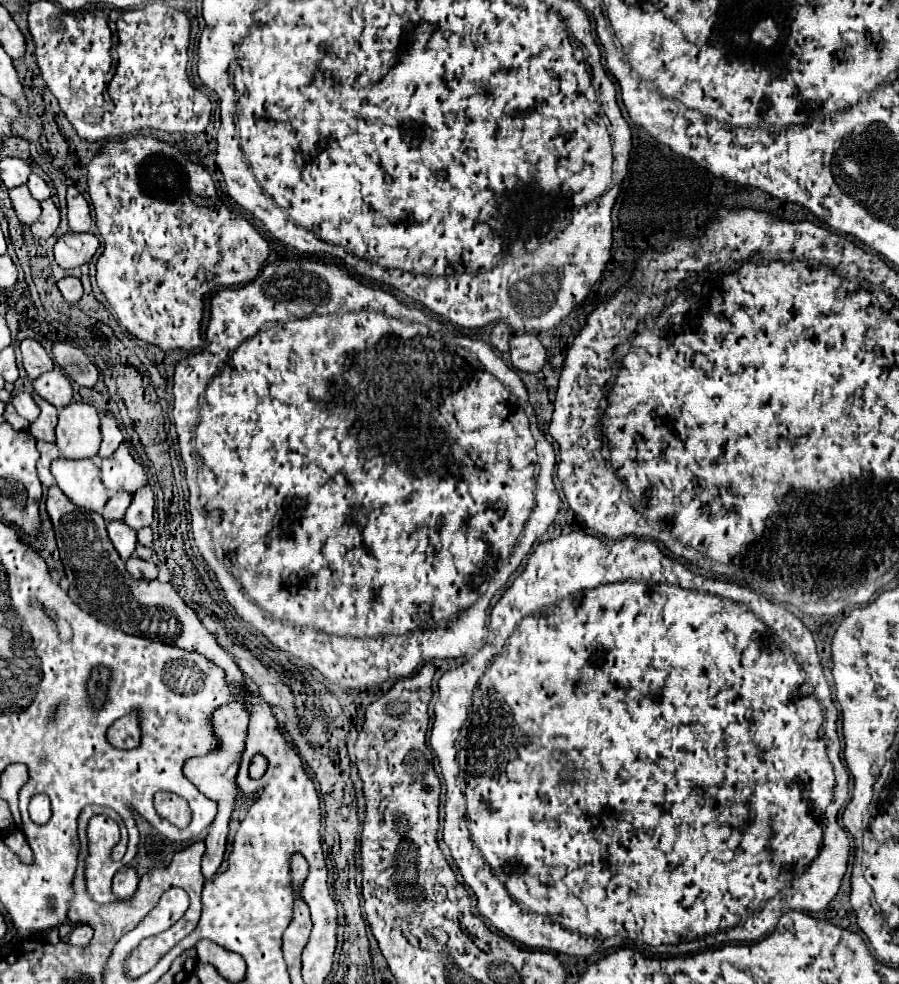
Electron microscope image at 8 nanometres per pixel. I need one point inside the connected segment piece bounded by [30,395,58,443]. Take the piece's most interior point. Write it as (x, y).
(43, 428)

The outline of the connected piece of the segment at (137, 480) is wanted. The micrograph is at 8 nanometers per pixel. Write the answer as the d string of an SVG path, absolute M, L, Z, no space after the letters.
M124 441L116 453L110 457L100 459L100 473L102 483L108 487L108 491L136 491L146 483L146 471L144 467L132 457L130 445Z

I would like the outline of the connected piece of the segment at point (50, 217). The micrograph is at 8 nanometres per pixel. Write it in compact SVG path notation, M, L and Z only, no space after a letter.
M46 199L46 201L42 201L42 215L40 215L40 219L30 229L32 229L32 235L34 237L48 239L58 229L58 223L60 223L58 207L54 205L52 199Z

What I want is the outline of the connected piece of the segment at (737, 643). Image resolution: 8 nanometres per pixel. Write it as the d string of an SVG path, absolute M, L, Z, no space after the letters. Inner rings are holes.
M572 531L570 535L560 535L536 547L532 557L528 559L526 569L512 581L512 585L506 589L500 601L492 607L488 631L490 635L488 635L486 647L482 647L464 665L440 677L438 701L434 705L436 719L434 719L432 733L430 733L430 745L440 759L444 785L448 789L446 807L444 807L446 811L444 841L448 843L452 851L452 857L464 877L464 883L474 891L478 899L480 915L494 929L498 929L502 935L530 949L546 949L546 951L564 955L588 957L596 953L598 947L604 949L604 943L596 939L608 939L618 933L630 941L642 941L646 945L658 947L658 945L676 945L680 941L700 939L704 935L714 935L716 931L726 931L728 927L734 927L736 923L746 919L750 913L760 909L778 891L780 891L780 897L774 903L778 907L778 901L780 901L782 905L780 911L786 911L786 909L822 911L834 899L834 895L840 889L842 877L848 869L848 855L850 855L848 835L838 825L838 811L848 799L848 773L844 765L840 763L840 739L836 733L838 709L834 707L830 699L830 687L826 683L824 669L820 665L820 657L818 657L812 633L786 607L776 605L768 601L766 597L746 587L740 587L736 583L696 575L684 563L672 557L666 557L660 551L660 547L650 539L624 537L624 539L610 541L610 539L588 535L584 531ZM650 583L672 583L678 587L668 587L668 585L652 587ZM540 915L548 915L556 919L562 927L558 923L548 923L550 921L548 917L544 923Z

